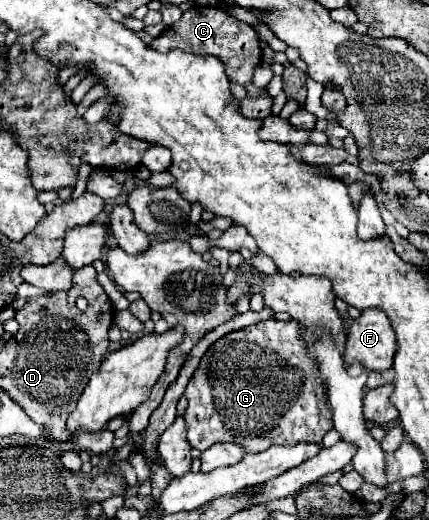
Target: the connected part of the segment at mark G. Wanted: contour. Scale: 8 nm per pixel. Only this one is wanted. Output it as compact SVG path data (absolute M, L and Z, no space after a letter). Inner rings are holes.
M270 318L266 322L230 332L206 350L186 388L186 422L188 442L192 448L202 452L216 442L232 442L242 446L242 450L248 454L268 450L270 446L292 446L304 440L322 442L324 434L332 430L332 412L328 408L328 396L318 372L318 364L308 356L308 346L304 346L304 330L306 328L296 320L278 322Z

